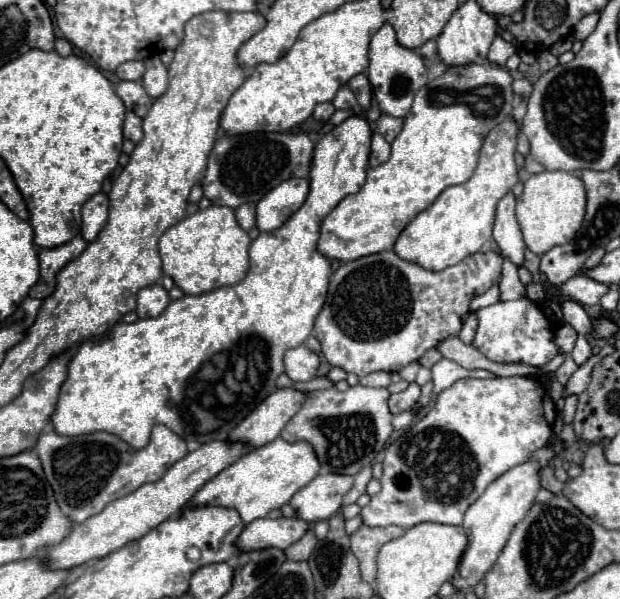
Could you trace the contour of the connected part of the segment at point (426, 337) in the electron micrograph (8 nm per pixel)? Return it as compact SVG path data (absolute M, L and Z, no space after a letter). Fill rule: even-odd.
M392 250L352 260L334 272L326 304L314 324L314 334L322 344L322 352L330 366L342 368L344 372L354 372L358 378L378 370L398 372L410 362L418 360L426 350L434 348L440 340L456 336L462 328L460 316L468 310L470 300L496 284L500 280L500 272L502 258L492 250L472 254L442 272L424 270L418 264L398 258Z

